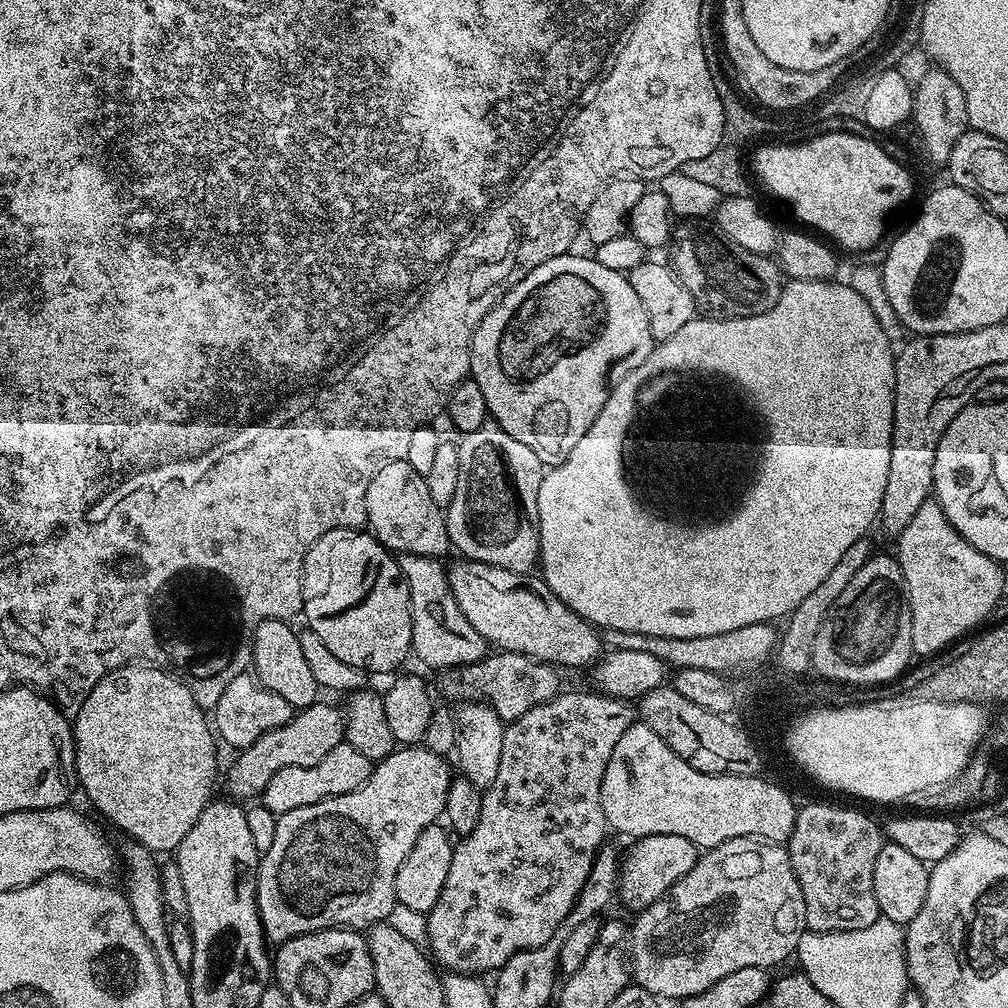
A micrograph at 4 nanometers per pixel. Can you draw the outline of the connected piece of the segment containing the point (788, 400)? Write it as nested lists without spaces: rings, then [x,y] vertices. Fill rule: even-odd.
[[[788,280],[781,287],[780,300],[774,306],[770,306],[768,312],[757,316],[733,316],[730,322],[713,322],[708,318],[694,318],[674,338],[659,341],[653,347],[652,353],[645,356],[635,366],[629,367],[620,381],[615,381],[614,387],[609,391],[606,402],[594,418],[594,426],[586,430],[586,434],[570,450],[570,454],[562,463],[549,467],[545,471],[542,482],[538,486],[538,526],[540,527],[540,558],[538,561],[542,579],[550,586],[550,590],[570,610],[574,610],[581,618],[597,629],[626,630],[630,634],[646,634],[647,636],[665,636],[666,638],[706,638],[706,634],[726,634],[726,630],[738,630],[738,626],[750,626],[751,624],[767,624],[787,617],[794,611],[798,602],[810,594],[810,590],[818,590],[818,586],[838,566],[842,554],[854,546],[854,542],[865,539],[869,535],[868,527],[877,523],[880,507],[882,506],[882,494],[886,494],[886,474],[890,474],[890,446],[892,445],[892,427],[894,426],[894,390],[896,389],[896,358],[894,355],[893,341],[878,326],[878,318],[874,318],[874,310],[866,306],[862,294],[853,290],[851,284],[841,282],[836,284],[831,280]],[[716,432],[740,432],[740,440],[748,440],[748,432],[756,432],[756,456],[748,456],[748,464],[740,464],[740,456],[732,456],[732,464],[708,464],[708,456],[716,456]],[[684,504],[732,504],[732,512],[716,512],[716,520],[700,520],[700,512],[692,512],[692,520],[660,520],[660,512],[684,512]]]

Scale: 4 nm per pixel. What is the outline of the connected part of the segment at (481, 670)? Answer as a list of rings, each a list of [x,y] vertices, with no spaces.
[[[496,650],[485,655],[477,664],[450,668],[441,671],[439,676],[440,688],[446,695],[456,695],[460,702],[483,702],[497,712],[498,718],[511,722],[522,718],[526,710],[534,710],[534,706],[542,706],[542,702],[550,702],[560,695],[562,685],[559,674],[553,665],[543,664],[526,654]]]

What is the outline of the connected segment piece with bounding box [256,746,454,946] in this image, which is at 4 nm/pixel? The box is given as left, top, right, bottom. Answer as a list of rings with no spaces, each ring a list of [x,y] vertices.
[[[400,746],[373,767],[370,778],[366,778],[366,782],[362,786],[358,786],[358,790],[331,796],[322,802],[314,802],[310,806],[298,806],[298,810],[290,810],[286,814],[278,816],[276,818],[278,830],[274,833],[274,842],[271,844],[270,850],[266,850],[261,855],[260,873],[256,876],[256,901],[265,937],[273,945],[279,946],[290,936],[301,936],[307,932],[321,932],[323,928],[368,930],[374,924],[387,921],[389,914],[397,904],[394,878],[398,878],[398,866],[402,866],[402,862],[406,862],[406,854],[410,854],[414,842],[418,842],[418,834],[422,834],[422,830],[426,830],[426,826],[437,823],[443,817],[446,794],[454,779],[454,773],[448,769],[448,762],[445,757],[434,754],[429,748]]]

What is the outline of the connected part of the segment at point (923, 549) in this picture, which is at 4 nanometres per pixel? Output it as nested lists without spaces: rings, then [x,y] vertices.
[[[930,498],[922,506],[918,506],[918,514],[910,518],[906,530],[902,530],[895,541],[894,558],[900,564],[900,573],[904,579],[904,590],[908,594],[910,606],[910,638],[912,650],[917,657],[931,658],[952,646],[959,636],[967,634],[971,628],[979,629],[988,615],[997,611],[998,605],[1005,595],[1004,572],[999,563],[991,560],[982,550],[970,546],[958,530],[946,518],[942,506]]]

